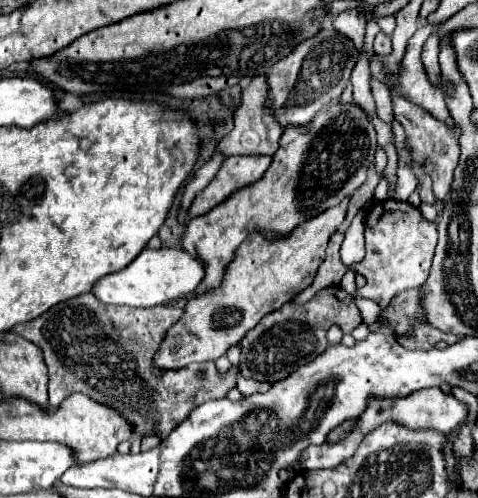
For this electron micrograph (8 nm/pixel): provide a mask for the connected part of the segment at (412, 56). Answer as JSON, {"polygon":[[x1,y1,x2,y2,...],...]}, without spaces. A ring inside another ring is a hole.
{"polygon":[[418,17,417,30,415,36,409,40,407,44,407,52,405,52,405,60,401,62,400,76,390,78,395,82,395,90,401,94,405,94,405,98,411,98,415,104,423,106,425,110,429,110,433,116,437,116,439,120,447,122,447,126,455,126,449,108,445,104,445,98,441,94,441,90,433,88,429,84,429,78,425,74,423,62,421,62,421,52,425,40,431,36,431,32,435,30,435,26,431,26,427,19]]}

